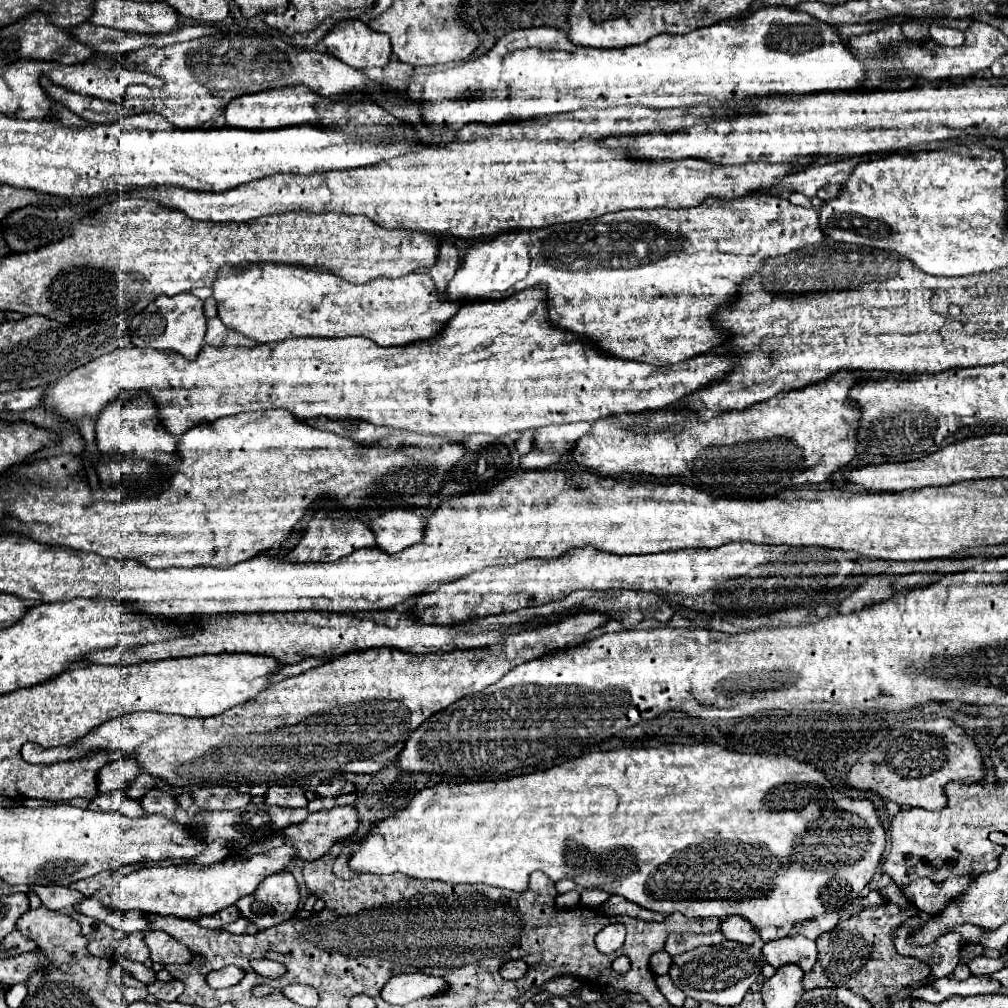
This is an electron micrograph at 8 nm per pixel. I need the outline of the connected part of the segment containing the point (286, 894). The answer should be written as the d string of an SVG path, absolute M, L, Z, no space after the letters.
M285 871L261 881L253 893L253 903L235 903L243 917L255 923L259 929L267 929L291 919L299 905L299 889L295 877Z

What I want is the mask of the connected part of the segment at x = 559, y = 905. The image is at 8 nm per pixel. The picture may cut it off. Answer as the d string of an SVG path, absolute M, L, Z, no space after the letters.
M579 890L570 891L569 893L565 893L563 895L557 895L555 899L555 906L558 910L574 908L579 900Z

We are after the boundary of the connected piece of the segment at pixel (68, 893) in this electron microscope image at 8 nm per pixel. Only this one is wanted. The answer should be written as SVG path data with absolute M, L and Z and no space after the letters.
M35 885L31 889L31 893L35 893L43 907L51 909L51 911L65 911L65 909L73 909L79 901L85 899L85 895L81 895L79 891L73 891L69 887L61 887L61 885L53 885L53 887L41 887Z

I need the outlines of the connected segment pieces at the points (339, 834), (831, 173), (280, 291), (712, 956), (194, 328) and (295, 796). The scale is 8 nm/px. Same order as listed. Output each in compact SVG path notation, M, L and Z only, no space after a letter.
M345 805L345 807L333 807L333 809L323 809L319 813L311 813L307 817L307 821L299 823L299 825L289 825L285 829L281 829L279 833L271 835L267 841L259 841L259 843L251 843L247 845L247 853L261 853L267 847L279 847L283 843L289 843L297 849L297 855L301 859L307 859L307 861L313 861L313 859L319 859L321 855L325 855L337 841L341 839L347 839L351 837L359 827L359 817L357 817L357 809L351 807L351 805Z
M865 155L859 159L839 159L839 161L817 161L813 163L805 173L797 173L797 177L789 177L789 181L785 181L785 185L779 185L777 189L771 189L773 195L781 195L781 191L785 189L791 191L799 191L803 195L807 195L809 199L815 197L815 193L827 185L827 183L847 183L847 179L851 177L851 173L855 171L855 167L863 161L871 161L875 155Z
M253 265L253 269L225 269L213 285L219 319L251 337L257 343L283 341L291 337L369 337L377 345L411 345L439 337L453 313L459 311L461 301L439 293L429 275L405 275L401 279L373 279L365 285L349 285L329 277L329 273L309 273L309 269L285 269L285 265Z
M725 941L721 945L695 947L683 955L673 957L669 977L687 997L693 997L697 1001L709 1001L715 1005L737 1005L761 975L761 969L765 965L761 947L763 941L757 941L753 945Z
M191 293L181 295L159 295L145 311L137 313L131 323L133 345L135 347L153 347L153 349L169 349L177 351L189 360L195 360L203 345L207 317L203 315L203 301Z
M273 785L273 787L269 787L269 791L265 795L265 803L279 805L279 807L307 807L309 801L305 797L305 789L301 789L301 787Z

